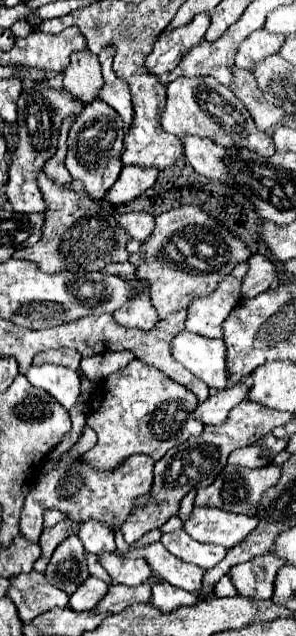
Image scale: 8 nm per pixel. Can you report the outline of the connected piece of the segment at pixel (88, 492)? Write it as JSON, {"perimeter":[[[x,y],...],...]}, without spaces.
{"perimeter":[[[71,452],[61,454],[53,468],[39,476],[37,482],[31,486],[21,512],[21,534],[33,544],[39,542],[45,508],[57,508],[65,512],[69,520],[85,522],[89,518],[97,518],[109,528],[119,528],[129,518],[129,514],[133,514],[137,500],[149,494],[153,486],[153,466],[153,458],[133,454],[121,466],[117,466],[117,470],[99,472],[93,470],[93,466],[89,466],[89,462],[85,462],[81,456],[71,458]]]}

